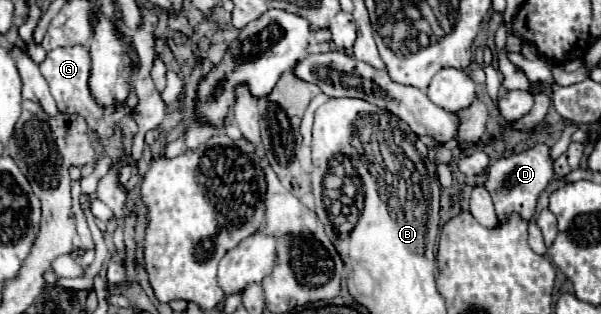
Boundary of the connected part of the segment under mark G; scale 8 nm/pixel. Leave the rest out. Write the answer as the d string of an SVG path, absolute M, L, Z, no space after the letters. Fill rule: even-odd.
M73 45L73 47L59 47L47 53L47 59L39 65L41 75L47 79L49 87L51 87L51 95L57 101L57 107L61 113L77 113L87 121L87 127L95 133L97 139L107 139L115 133L115 125L117 121L131 113L137 105L137 95L135 89L131 89L131 95L127 97L125 103L119 103L115 109L107 109L103 105L99 105L95 101L95 97L91 97L91 89L89 89L89 75L91 75L91 55L89 49L85 45Z

